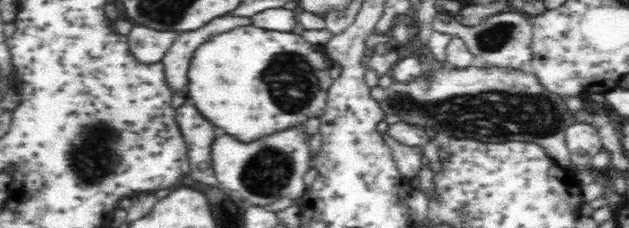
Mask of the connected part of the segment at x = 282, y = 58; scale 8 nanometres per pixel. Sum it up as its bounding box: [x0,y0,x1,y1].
[188,26,334,142]

